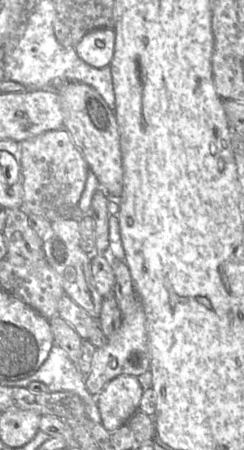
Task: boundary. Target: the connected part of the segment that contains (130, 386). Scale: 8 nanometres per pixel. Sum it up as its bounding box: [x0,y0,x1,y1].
[96,374,142,433]

